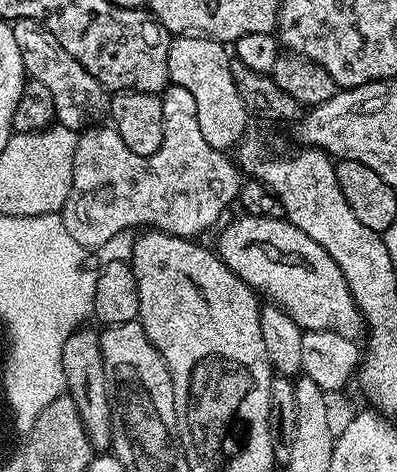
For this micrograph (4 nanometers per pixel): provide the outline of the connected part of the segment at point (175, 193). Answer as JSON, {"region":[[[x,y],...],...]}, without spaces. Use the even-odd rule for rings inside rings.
{"region":[[[168,85],[162,92],[162,113],[165,116],[164,133],[161,146],[156,154],[141,156],[134,154],[125,142],[121,142],[121,134],[110,126],[91,128],[80,135],[77,150],[81,154],[81,164],[97,164],[97,180],[113,182],[119,190],[117,198],[129,194],[129,208],[121,208],[121,218],[97,218],[97,232],[89,232],[89,250],[98,248],[113,237],[131,230],[127,228],[150,228],[174,236],[192,239],[197,234],[209,229],[226,210],[227,206],[238,199],[243,174],[234,159],[228,157],[222,149],[210,147],[201,133],[200,123],[197,122],[197,102],[193,94],[183,86]]]}

